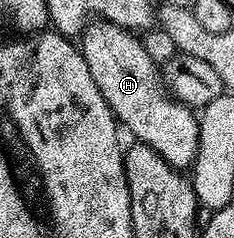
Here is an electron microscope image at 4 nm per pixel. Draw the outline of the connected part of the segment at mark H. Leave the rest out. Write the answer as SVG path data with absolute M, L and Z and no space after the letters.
M95 19L88 24L81 34L81 48L85 55L85 63L89 63L89 75L93 75L93 83L97 83L105 103L109 103L118 124L126 132L128 129L135 141L144 141L149 147L153 147L153 151L157 151L157 155L164 157L175 169L190 170L195 163L197 147L199 146L198 116L187 105L181 101L176 101L165 90L157 62L149 57L149 51L145 51L142 40L132 30L121 27L117 23Z

